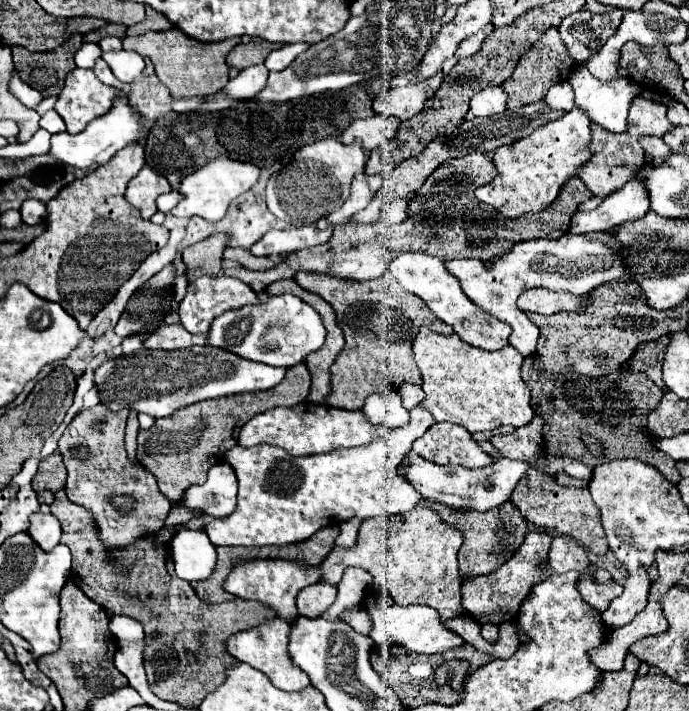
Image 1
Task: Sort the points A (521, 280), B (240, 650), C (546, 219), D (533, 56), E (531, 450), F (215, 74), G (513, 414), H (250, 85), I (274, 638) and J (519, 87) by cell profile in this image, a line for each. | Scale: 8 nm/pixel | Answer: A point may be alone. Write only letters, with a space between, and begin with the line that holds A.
A
B I
C
D J
E
F
G
H

